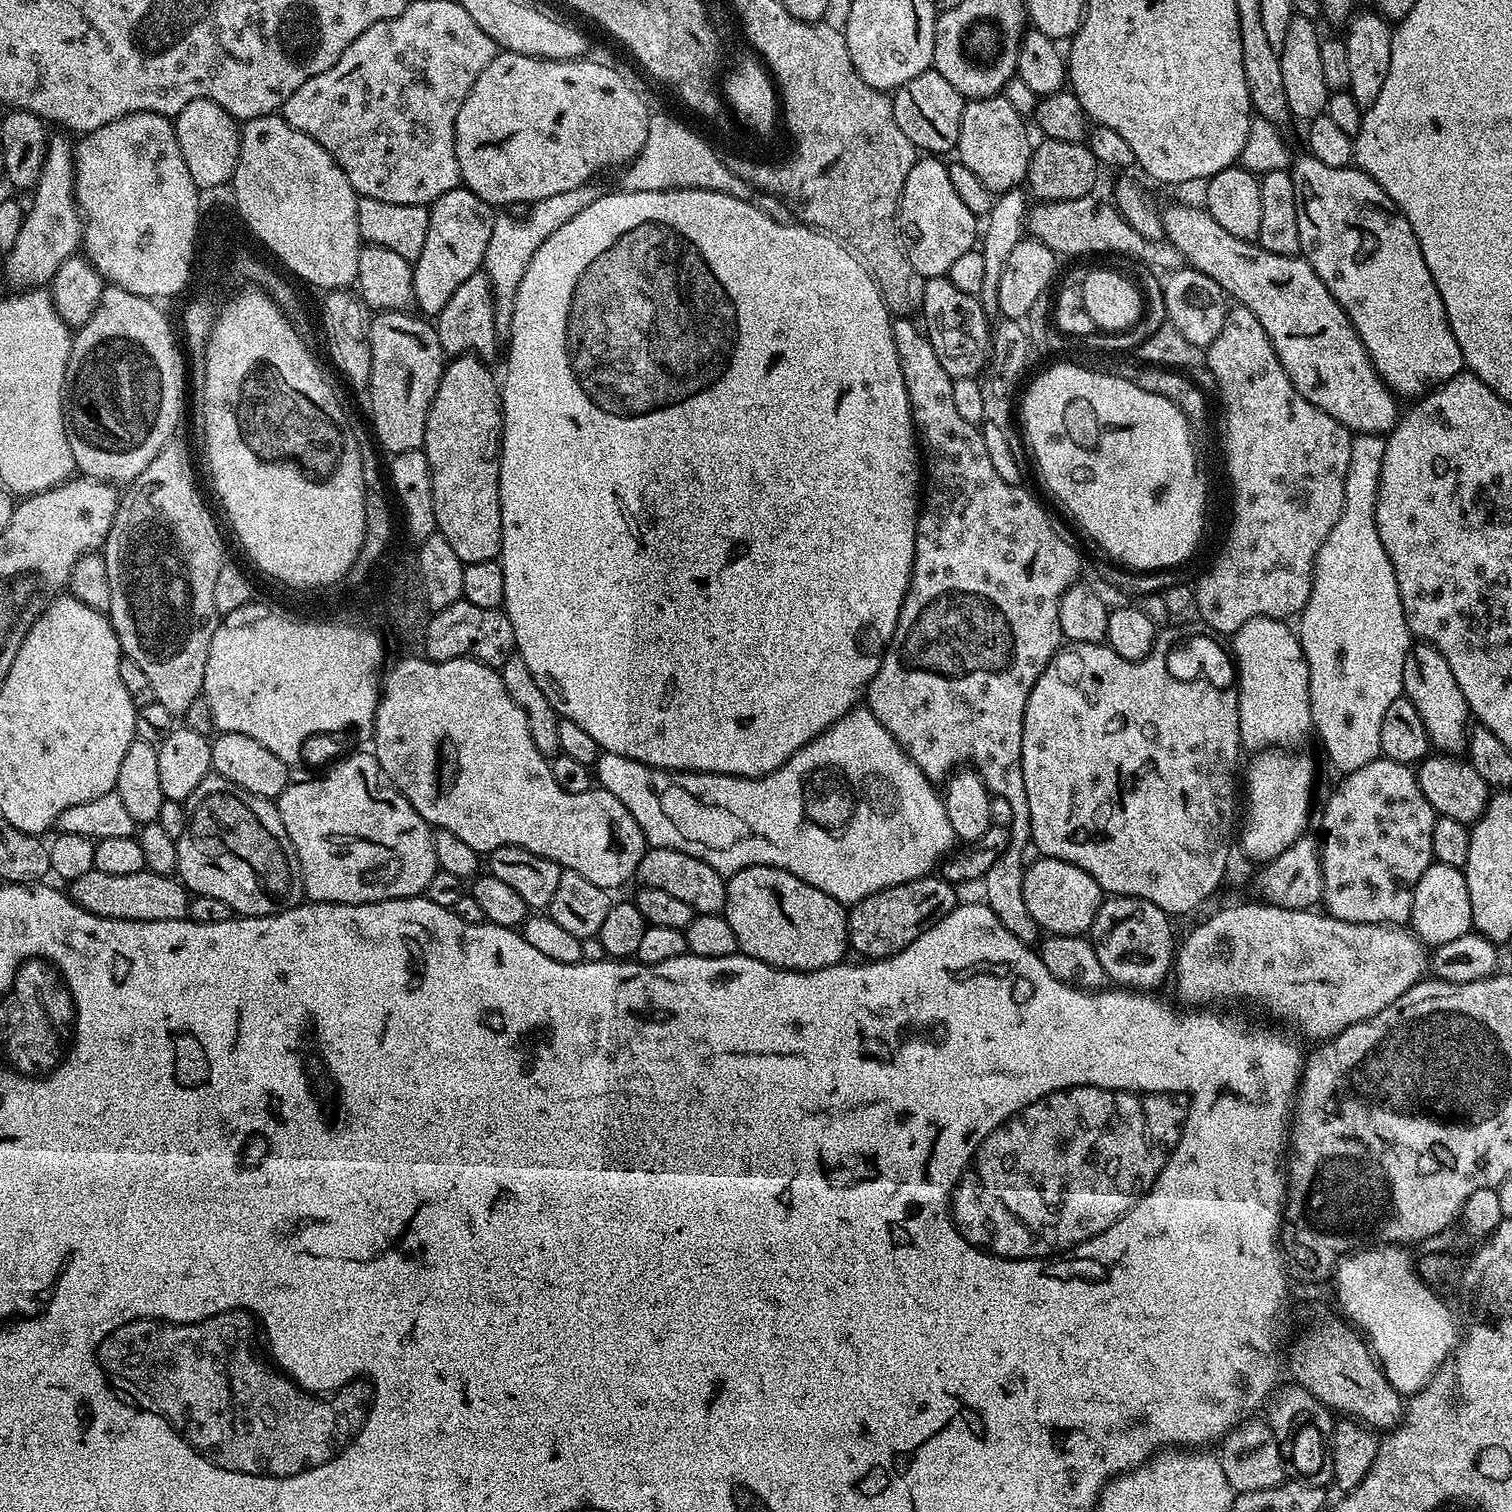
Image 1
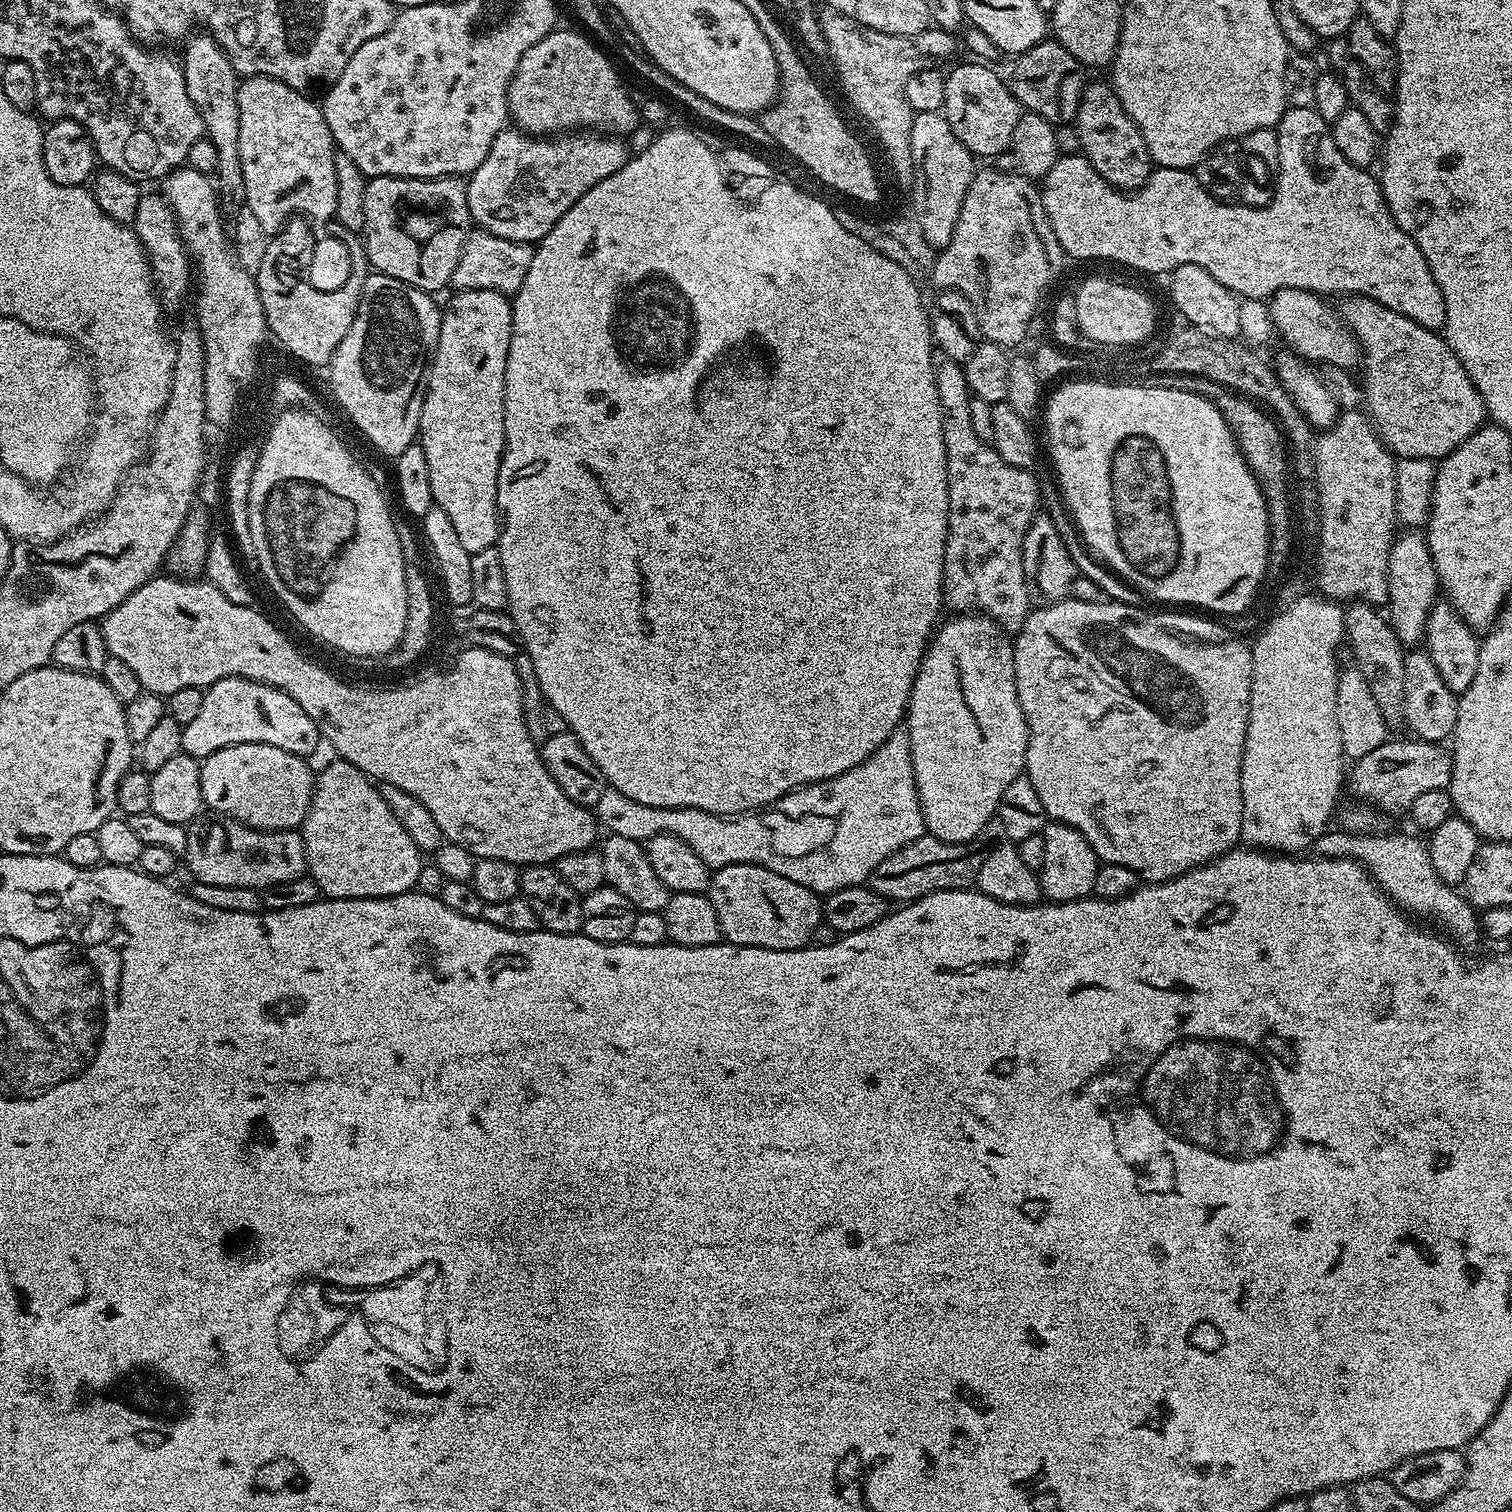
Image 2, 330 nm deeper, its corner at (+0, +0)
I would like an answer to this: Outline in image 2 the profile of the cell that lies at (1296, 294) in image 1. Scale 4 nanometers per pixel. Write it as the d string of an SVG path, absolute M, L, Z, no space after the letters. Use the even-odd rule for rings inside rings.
M1348 296L1338 304L1340 317L1348 329L1356 335L1362 349L1362 400L1366 411L1380 434L1380 440L1393 456L1406 458L1426 458L1439 462L1449 456L1470 434L1484 427L1484 403L1486 397L1476 387L1473 373L1450 350L1448 341L1439 331L1418 326L1410 318L1374 302L1369 296Z

